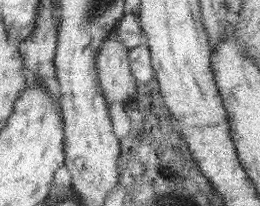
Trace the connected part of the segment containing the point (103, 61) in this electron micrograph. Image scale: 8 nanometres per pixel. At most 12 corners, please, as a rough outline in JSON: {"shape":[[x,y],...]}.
{"shape":[[116,27],[95,56],[96,78],[105,103],[134,97],[136,81],[128,49]]}

